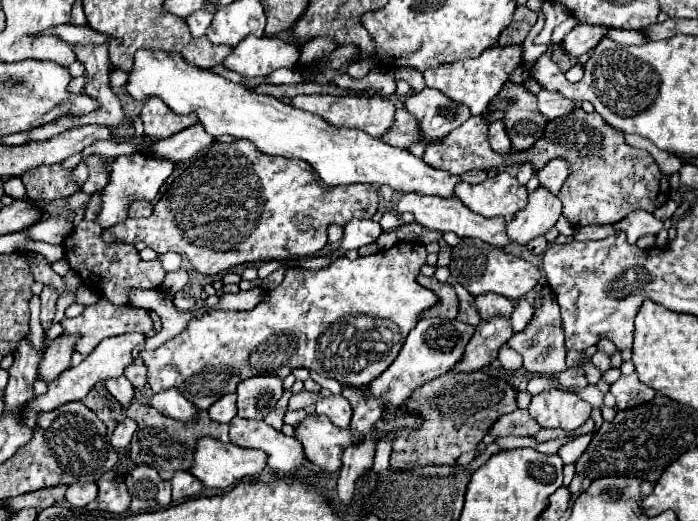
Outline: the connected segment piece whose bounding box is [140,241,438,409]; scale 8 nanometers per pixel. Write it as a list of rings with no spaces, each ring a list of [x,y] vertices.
[[[402,241],[388,251],[354,261],[342,257],[320,271],[288,269],[280,287],[264,293],[252,311],[210,311],[192,319],[174,339],[154,351],[142,351],[140,357],[148,367],[148,383],[154,393],[176,387],[198,409],[208,409],[222,395],[234,393],[236,385],[256,375],[288,377],[292,369],[306,367],[324,377],[346,385],[366,385],[380,377],[400,353],[408,333],[420,321],[420,315],[436,305],[436,295],[416,283],[420,267],[426,263],[422,241]]]

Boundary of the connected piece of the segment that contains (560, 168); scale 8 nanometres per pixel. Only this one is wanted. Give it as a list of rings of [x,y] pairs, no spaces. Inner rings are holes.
[[[556,157],[552,161],[548,161],[548,165],[544,165],[540,171],[538,171],[538,179],[540,179],[540,185],[550,189],[554,195],[558,195],[560,187],[564,185],[566,177],[570,175],[570,165],[564,157]]]

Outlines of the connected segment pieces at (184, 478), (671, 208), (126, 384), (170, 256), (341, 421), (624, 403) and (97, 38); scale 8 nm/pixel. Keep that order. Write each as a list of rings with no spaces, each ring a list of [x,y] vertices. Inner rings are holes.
[[[190,471],[176,473],[170,479],[170,483],[172,483],[172,501],[174,503],[184,501],[184,499],[190,499],[190,497],[198,497],[200,491],[202,491],[200,479],[196,479]]]
[[[670,199],[668,203],[664,203],[662,207],[658,207],[658,209],[654,211],[654,217],[656,217],[656,219],[662,219],[662,221],[664,221],[664,219],[670,219],[676,209],[678,209],[678,205]]]
[[[116,377],[116,379],[108,379],[106,381],[106,389],[124,405],[128,407],[132,397],[134,397],[134,387],[126,377]]]
[[[167,252],[161,255],[159,258],[167,272],[172,272],[174,269],[176,269],[176,267],[180,267],[181,265],[181,255],[178,253]]]
[[[330,395],[328,399],[320,399],[316,403],[316,413],[326,415],[340,429],[346,429],[352,419],[352,407],[342,395]]]
[[[622,375],[612,387],[610,393],[616,397],[616,407],[618,409],[630,409],[642,403],[652,401],[652,397],[656,395],[656,391],[652,391],[648,385],[640,383],[638,375]]]
[[[66,23],[66,25],[60,25],[60,27],[48,29],[46,35],[56,35],[62,41],[70,43],[72,47],[74,45],[106,45],[106,43],[110,43],[110,37],[104,37],[102,33],[92,31],[88,25],[76,27],[76,25]]]

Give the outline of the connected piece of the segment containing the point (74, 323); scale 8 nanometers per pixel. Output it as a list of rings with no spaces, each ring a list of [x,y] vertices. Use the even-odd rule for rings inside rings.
[[[98,299],[98,303],[86,307],[86,311],[74,319],[62,319],[64,325],[64,335],[82,335],[76,343],[76,351],[82,355],[92,353],[92,349],[106,337],[116,337],[116,335],[124,335],[124,333],[148,333],[152,331],[152,319],[150,313],[146,309],[130,309],[130,307],[118,307],[112,305],[110,301]]]

